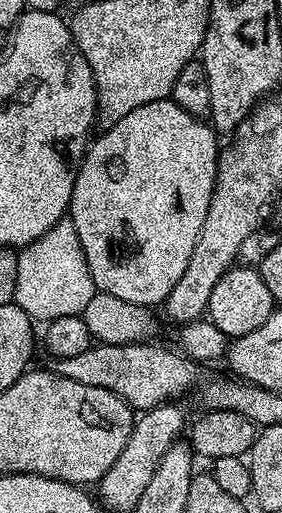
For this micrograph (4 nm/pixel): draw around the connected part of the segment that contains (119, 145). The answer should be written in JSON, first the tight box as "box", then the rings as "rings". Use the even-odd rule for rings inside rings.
{"box":[68,97,219,309],"rings":[[[169,97],[152,101],[148,105],[140,105],[140,109],[132,109],[128,117],[120,117],[120,121],[116,121],[101,133],[103,135],[99,139],[97,136],[89,144],[86,154],[80,160],[80,166],[74,176],[68,218],[76,225],[76,233],[80,237],[80,245],[84,249],[84,257],[88,261],[95,288],[104,294],[112,294],[123,301],[134,302],[138,306],[150,309],[153,308],[153,303],[165,304],[176,281],[180,281],[184,269],[188,269],[188,257],[192,257],[192,249],[196,249],[196,237],[200,237],[200,229],[204,225],[204,217],[208,213],[210,198],[214,192],[214,178],[218,176],[219,136],[209,122],[203,121],[197,115],[189,115]]]}

